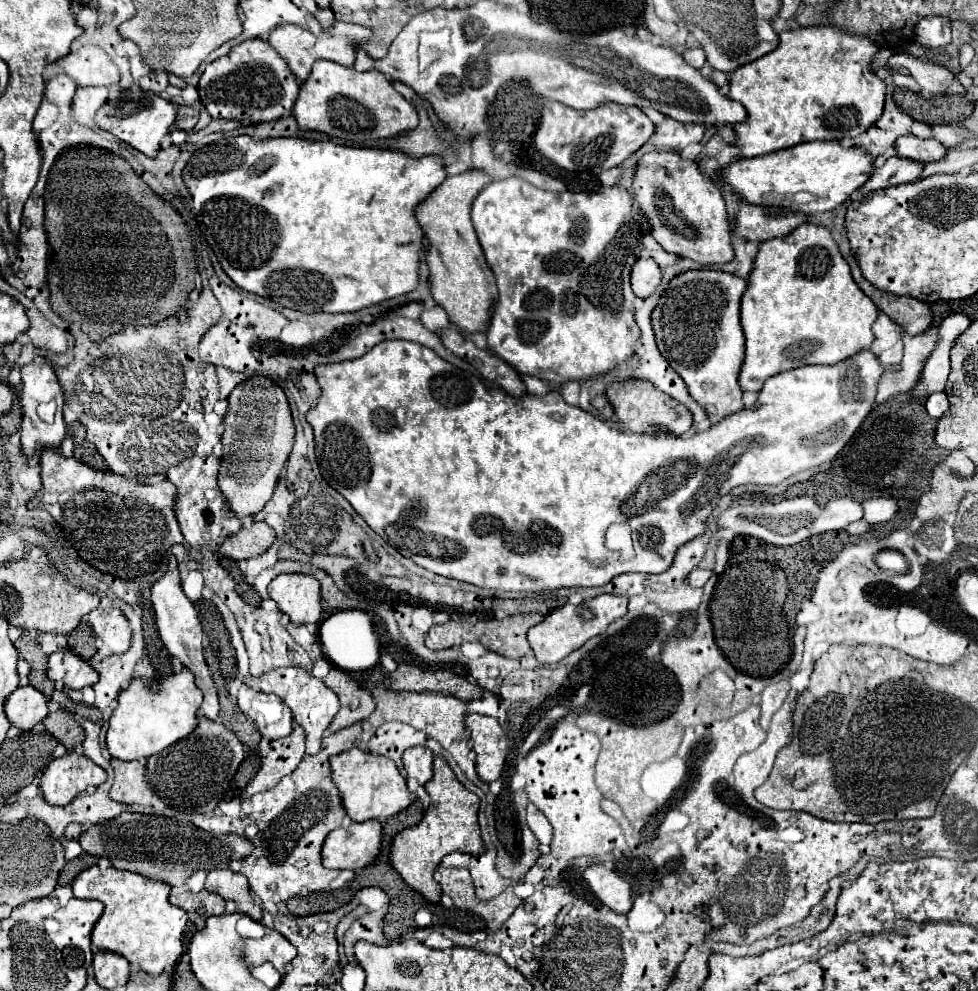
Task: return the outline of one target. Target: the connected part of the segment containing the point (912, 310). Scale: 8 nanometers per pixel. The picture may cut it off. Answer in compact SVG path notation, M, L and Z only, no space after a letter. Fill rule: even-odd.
M850 251L848 255L844 255L844 259L852 267L852 275L854 275L856 283L860 285L860 289L876 303L876 307L882 313L886 313L892 321L896 321L900 327L904 327L904 331L908 335L924 333L930 327L930 323L932 323L932 312L927 303L918 299L912 299L912 297L896 297L892 293L886 293L886 291L876 289L860 273L860 267L858 267L858 261L856 261L854 251Z

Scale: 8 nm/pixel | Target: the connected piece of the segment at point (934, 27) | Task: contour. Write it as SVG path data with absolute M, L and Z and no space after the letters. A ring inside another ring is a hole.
M924 17L916 25L916 41L930 49L940 49L952 41L950 19L946 17Z

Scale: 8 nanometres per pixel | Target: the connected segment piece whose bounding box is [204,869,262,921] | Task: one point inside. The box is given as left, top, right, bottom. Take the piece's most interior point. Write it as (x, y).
(230, 885)

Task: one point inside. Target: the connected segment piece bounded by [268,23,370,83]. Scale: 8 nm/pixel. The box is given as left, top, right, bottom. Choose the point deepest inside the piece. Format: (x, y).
(297, 47)

